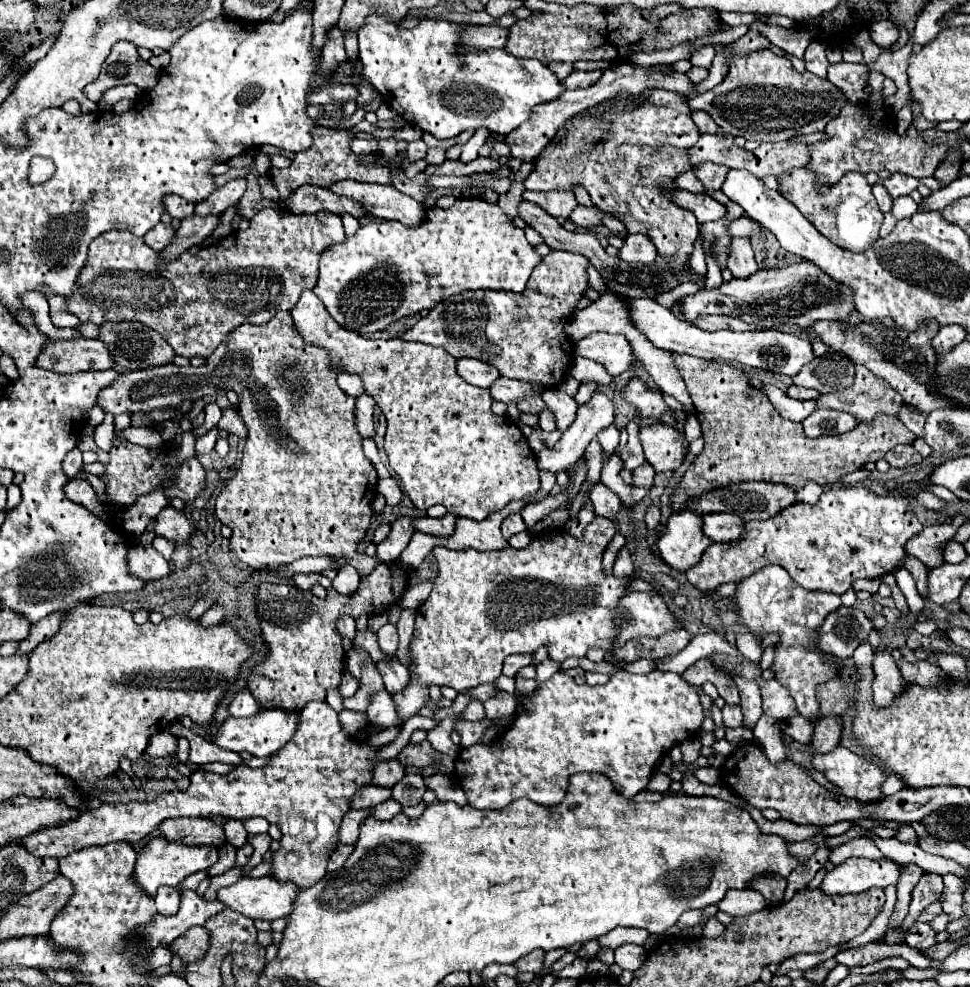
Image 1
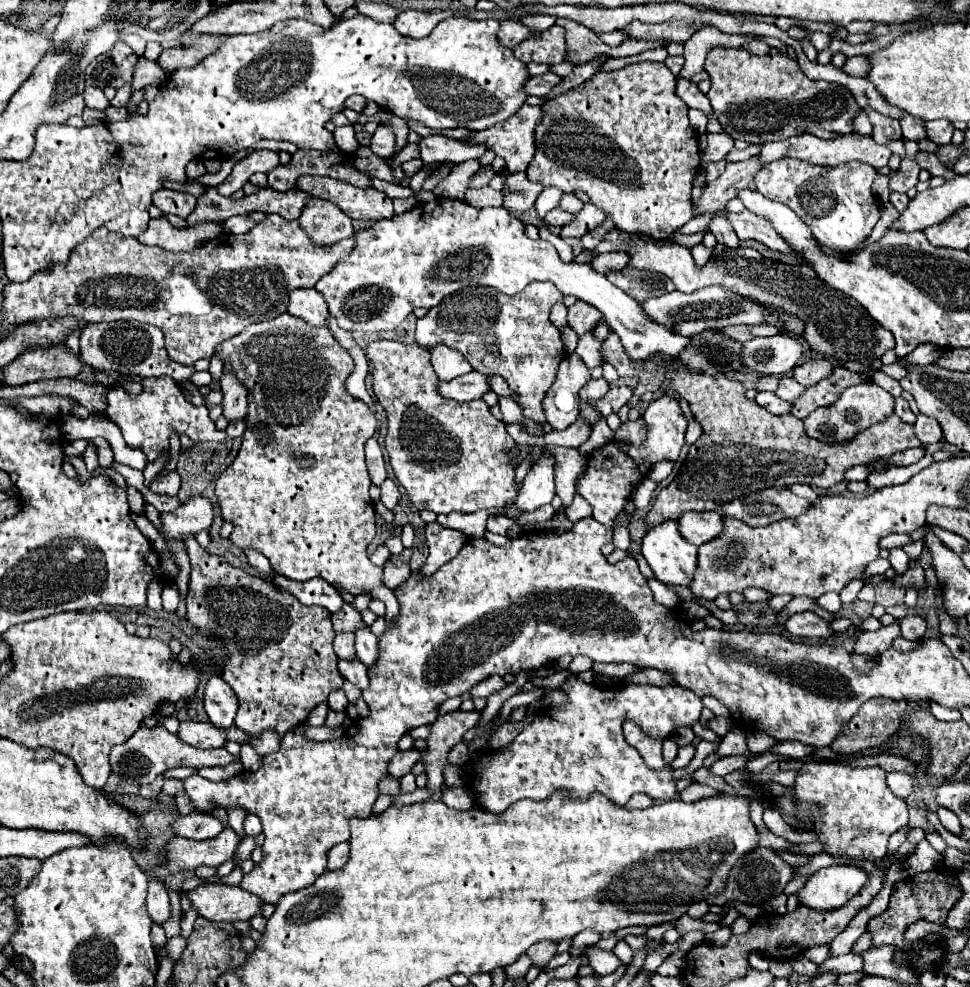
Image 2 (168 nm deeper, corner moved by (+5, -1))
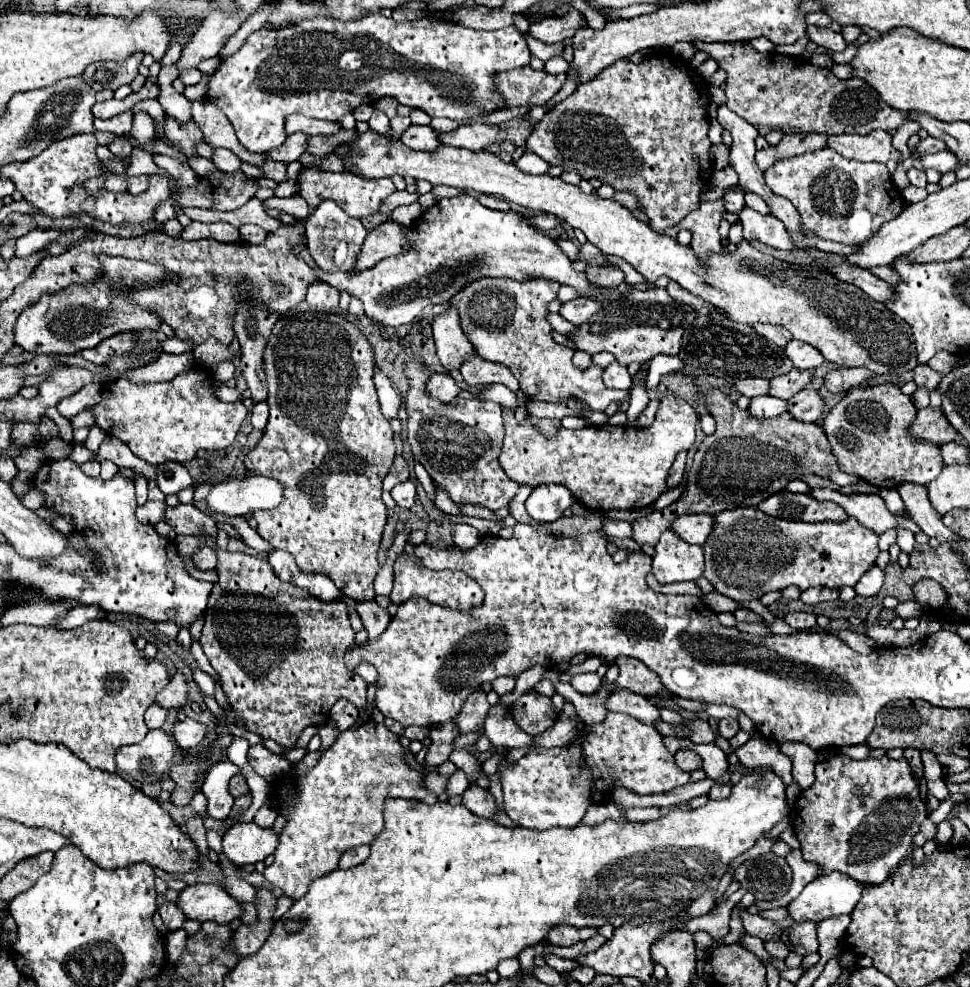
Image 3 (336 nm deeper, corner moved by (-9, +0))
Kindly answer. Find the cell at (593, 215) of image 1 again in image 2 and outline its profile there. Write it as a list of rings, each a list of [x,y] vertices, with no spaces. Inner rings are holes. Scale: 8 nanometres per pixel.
[[[554,208],[554,210],[550,210],[550,212],[542,218],[542,222],[544,222],[544,226],[564,226],[564,224],[568,224],[572,218],[574,218],[574,216],[572,216],[570,212],[564,212],[562,208]]]

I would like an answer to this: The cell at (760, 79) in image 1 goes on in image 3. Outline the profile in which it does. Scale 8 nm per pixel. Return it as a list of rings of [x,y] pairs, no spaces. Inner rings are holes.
[[[694,43],[695,47],[698,47],[700,51],[706,51],[710,57],[716,59],[718,67],[726,71],[726,105],[730,111],[734,111],[736,115],[740,115],[744,121],[748,121],[750,125],[754,125],[758,129],[760,135],[766,135],[770,131],[780,131],[780,133],[824,133],[824,135],[840,135],[840,133],[856,133],[856,135],[866,135],[874,129],[884,129],[884,131],[894,131],[898,125],[902,125],[908,117],[902,113],[902,111],[896,111],[892,107],[888,107],[884,103],[884,99],[864,81],[864,79],[858,79],[858,77],[852,77],[852,79],[838,79],[830,69],[822,69],[822,67],[816,67],[812,65],[810,61],[802,59],[802,57],[790,57],[790,55],[780,55],[780,53],[758,53],[750,43]]]

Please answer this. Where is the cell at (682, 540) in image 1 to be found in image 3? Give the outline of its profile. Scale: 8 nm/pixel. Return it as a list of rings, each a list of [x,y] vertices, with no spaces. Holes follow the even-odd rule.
[[[666,529],[654,549],[652,573],[658,583],[694,581],[702,577],[704,551],[700,545],[684,543],[672,529]]]

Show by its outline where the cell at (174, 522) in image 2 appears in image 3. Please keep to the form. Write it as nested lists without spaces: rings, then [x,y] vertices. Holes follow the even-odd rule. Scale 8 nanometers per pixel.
[[[252,477],[242,481],[224,481],[210,489],[206,505],[216,515],[248,515],[256,509],[274,509],[280,505],[282,485],[268,477]]]

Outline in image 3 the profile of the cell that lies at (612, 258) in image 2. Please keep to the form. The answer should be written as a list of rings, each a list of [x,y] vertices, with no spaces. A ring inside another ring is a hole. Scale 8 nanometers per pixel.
[[[588,267],[586,275],[598,287],[618,287],[624,283],[624,273],[620,267]]]

